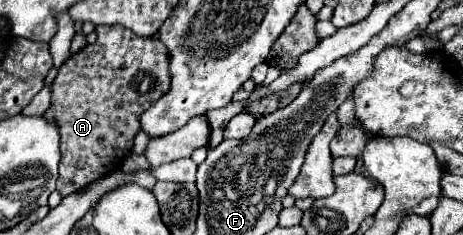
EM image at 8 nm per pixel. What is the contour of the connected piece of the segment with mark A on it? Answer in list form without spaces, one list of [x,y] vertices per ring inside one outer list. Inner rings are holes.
[[[98,25],[98,39],[70,55],[52,83],[52,105],[44,113],[60,127],[60,195],[76,193],[120,167],[140,131],[140,115],[170,89],[166,45],[156,37],[138,37],[122,25]]]

